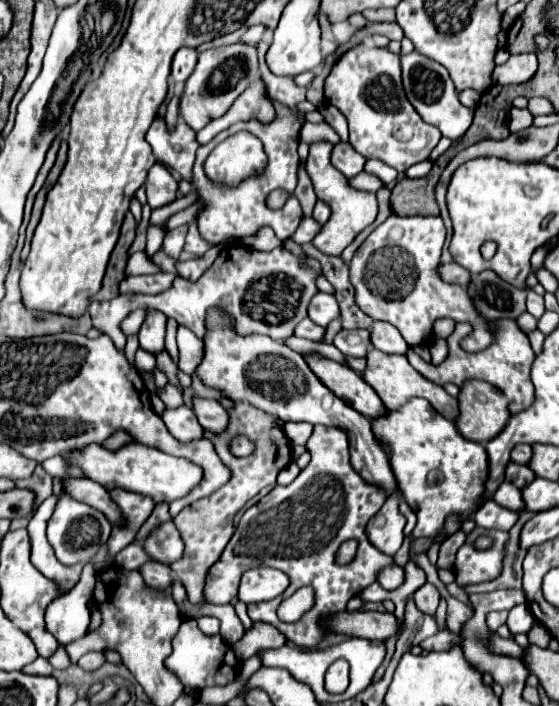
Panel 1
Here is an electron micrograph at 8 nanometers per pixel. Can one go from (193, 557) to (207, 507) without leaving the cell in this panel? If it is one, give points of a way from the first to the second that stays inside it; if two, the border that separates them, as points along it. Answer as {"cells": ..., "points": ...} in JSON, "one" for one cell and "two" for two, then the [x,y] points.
{"cells":"one","points":[[198,532]]}

